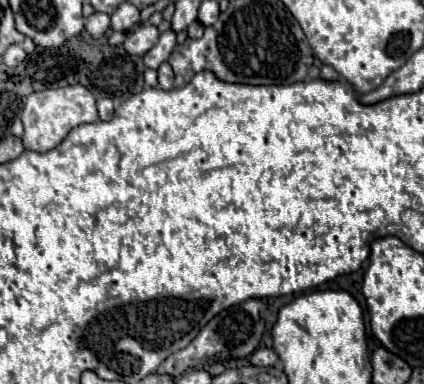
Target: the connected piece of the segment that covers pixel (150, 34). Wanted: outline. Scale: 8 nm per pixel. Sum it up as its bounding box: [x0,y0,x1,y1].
[125,24,159,56]

